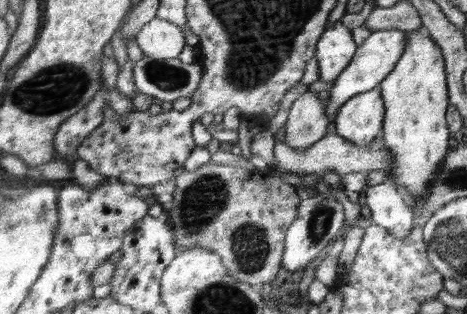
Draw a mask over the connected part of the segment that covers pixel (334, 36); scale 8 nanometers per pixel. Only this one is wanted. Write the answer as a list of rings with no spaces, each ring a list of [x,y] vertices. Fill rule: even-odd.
[[[340,20],[330,23],[325,34],[322,34],[317,42],[316,60],[320,69],[319,80],[336,81],[349,65],[350,56],[356,56],[357,49],[352,30],[344,26]]]

